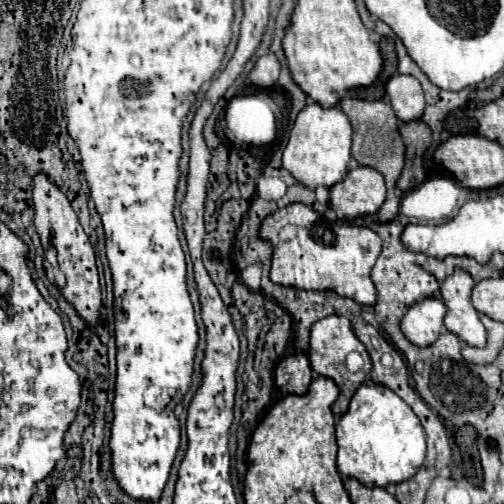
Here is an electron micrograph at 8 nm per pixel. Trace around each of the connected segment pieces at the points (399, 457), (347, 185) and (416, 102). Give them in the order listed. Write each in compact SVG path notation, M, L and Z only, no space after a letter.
M373 382L357 388L347 414L337 422L337 446L337 468L343 476L381 488L413 478L427 454L425 430L411 406L393 390Z
M367 166L349 170L343 182L329 188L329 204L339 220L351 222L359 216L375 214L385 202L383 176Z
M395 74L387 82L387 96L391 100L393 112L401 122L419 120L425 110L425 96L421 84L413 76Z

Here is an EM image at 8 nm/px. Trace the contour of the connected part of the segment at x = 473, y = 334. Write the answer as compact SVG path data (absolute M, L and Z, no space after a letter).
M455 268L455 272L441 284L441 296L447 306L445 326L465 344L483 348L487 344L487 330L471 304L473 286L475 280L461 268Z

